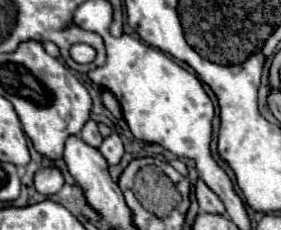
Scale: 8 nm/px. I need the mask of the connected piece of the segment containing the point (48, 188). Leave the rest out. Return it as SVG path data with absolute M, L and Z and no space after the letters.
M42 169L36 173L36 179L34 179L34 187L38 193L42 195L54 195L62 189L64 185L64 177L58 169Z

